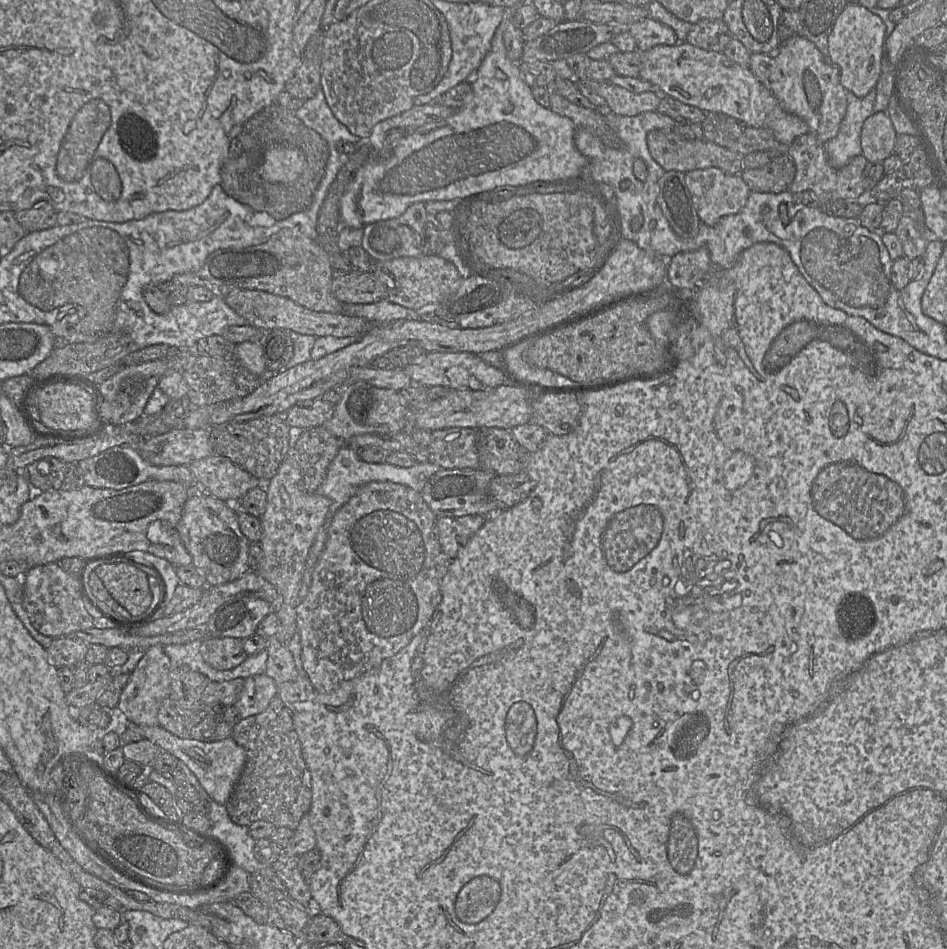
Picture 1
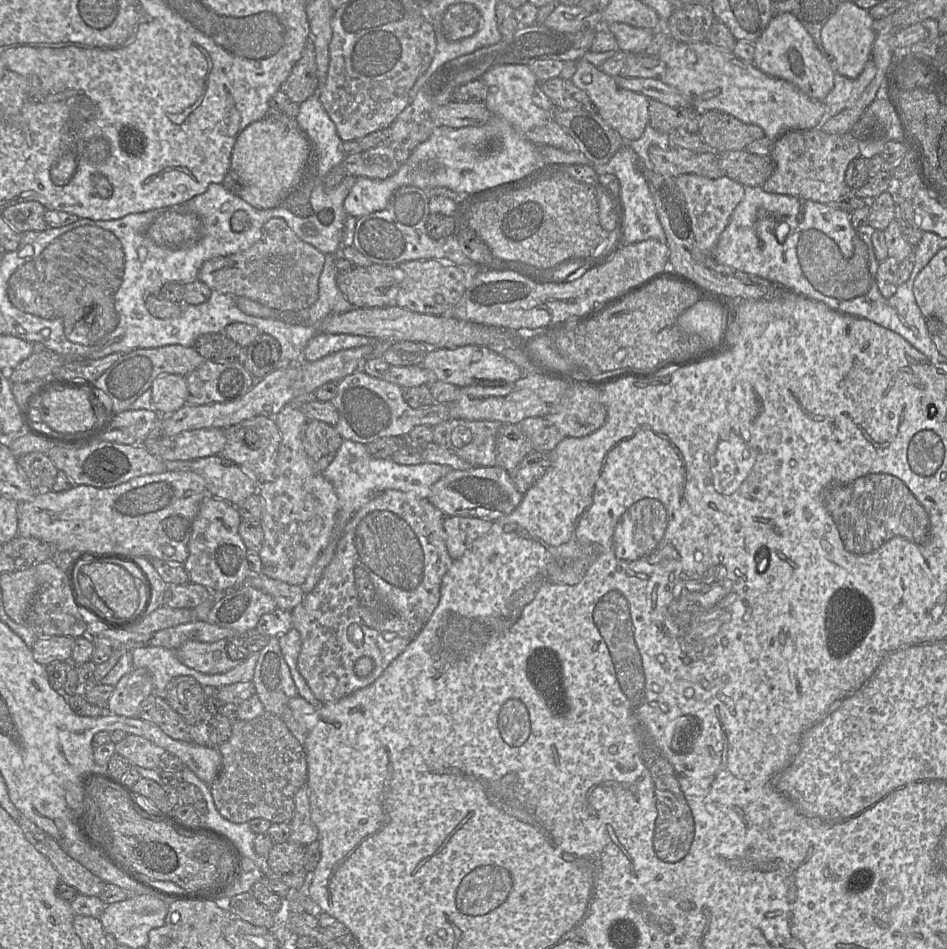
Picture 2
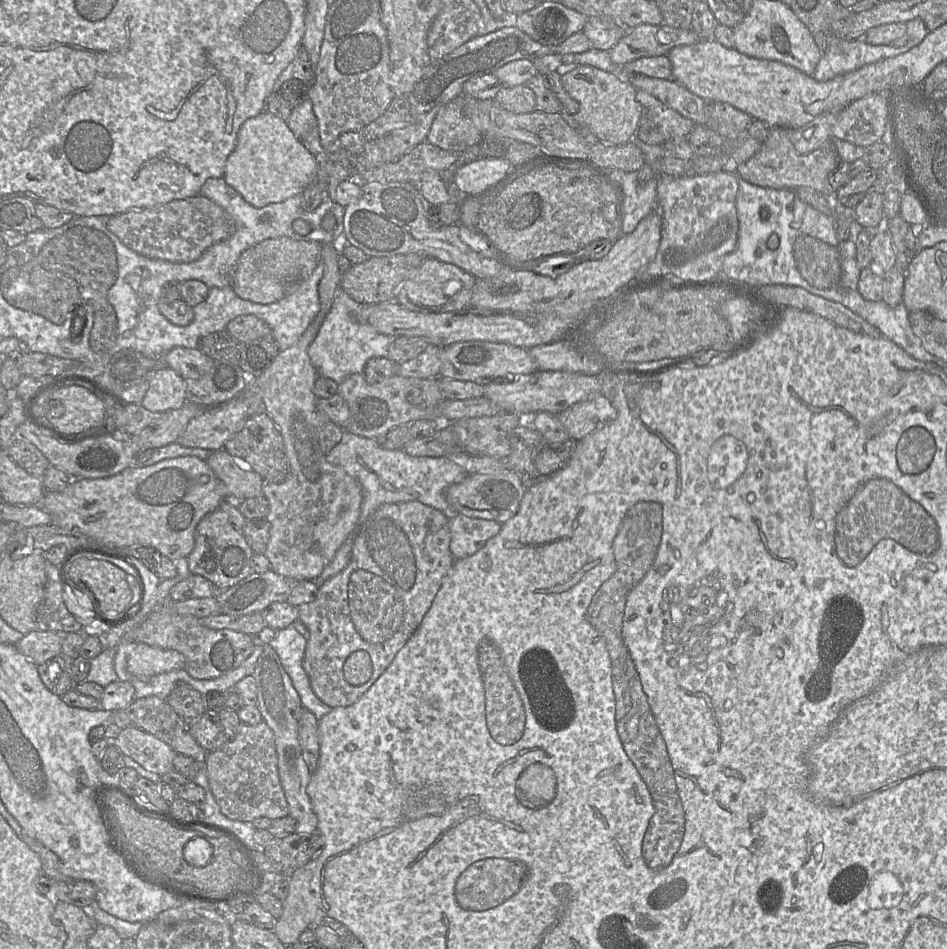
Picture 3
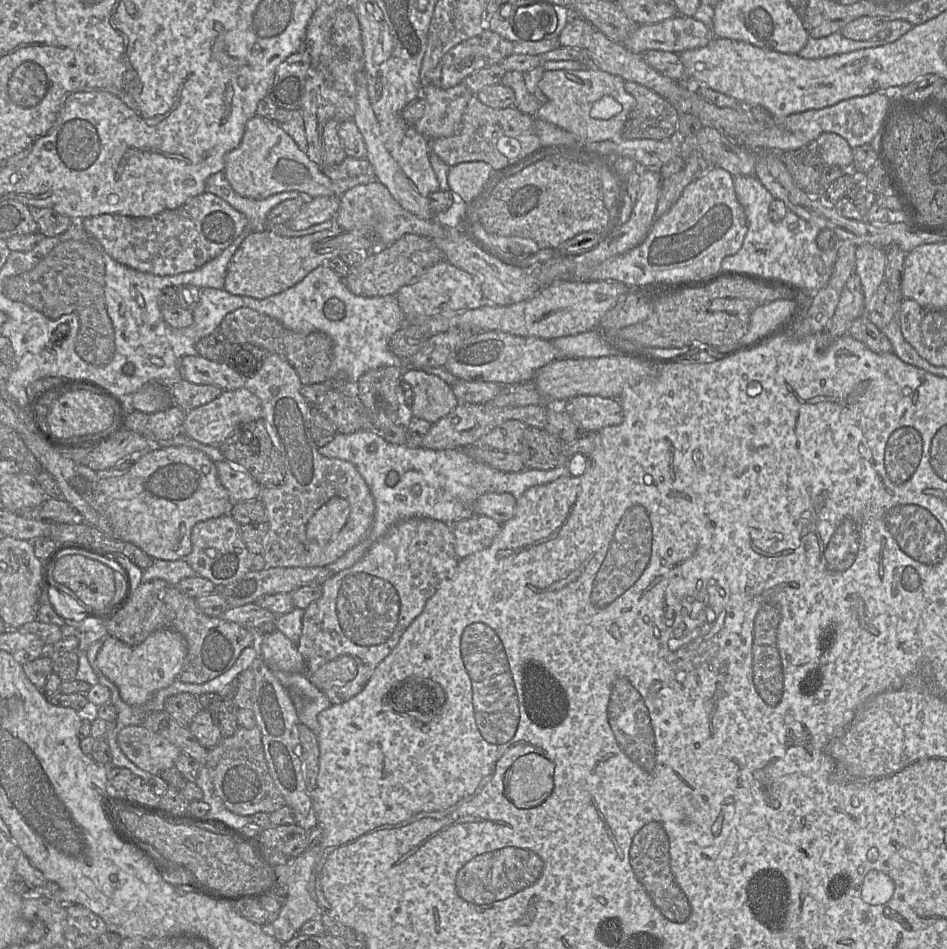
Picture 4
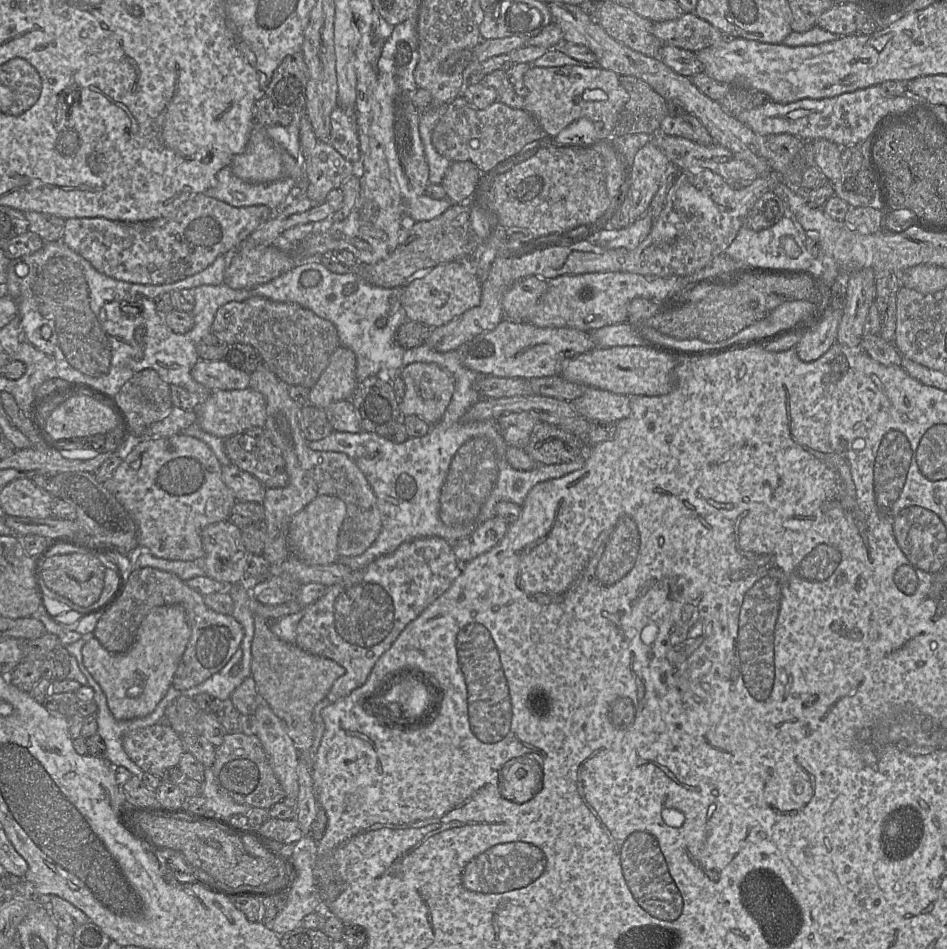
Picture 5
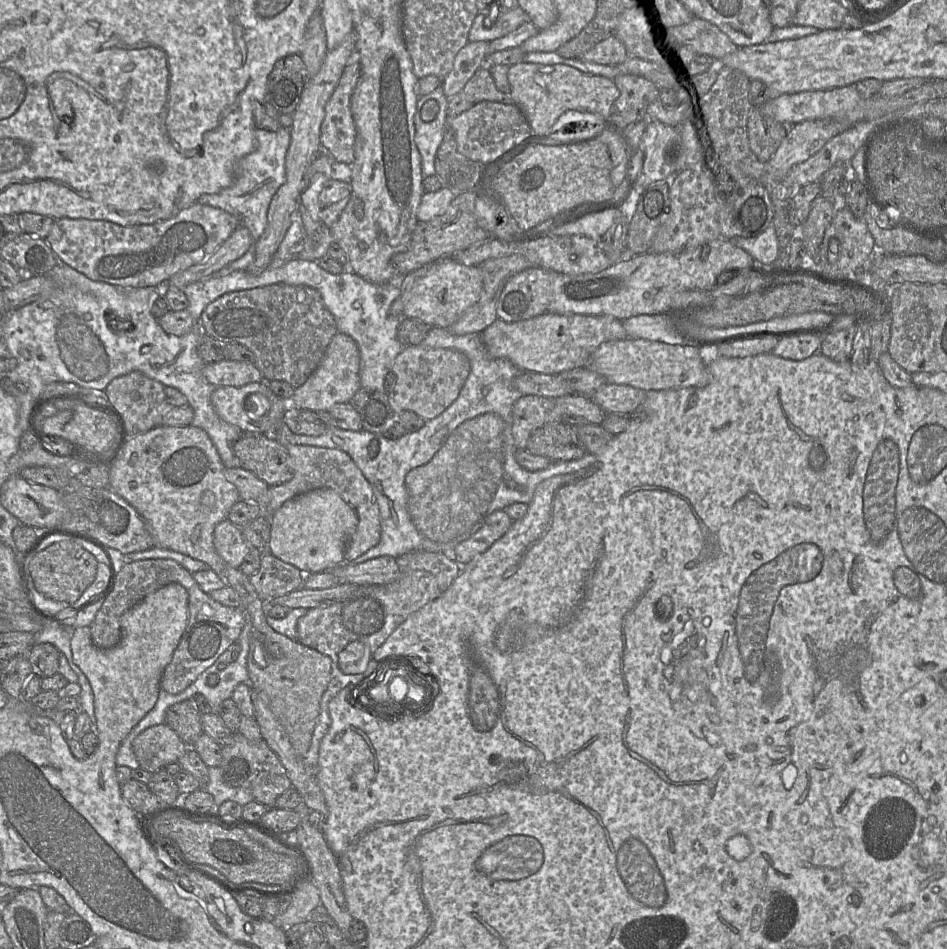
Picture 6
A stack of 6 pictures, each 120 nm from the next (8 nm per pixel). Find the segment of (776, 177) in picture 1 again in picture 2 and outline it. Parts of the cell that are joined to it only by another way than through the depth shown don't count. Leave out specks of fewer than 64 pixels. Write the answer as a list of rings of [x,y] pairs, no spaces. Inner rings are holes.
[[[745,150],[717,152],[723,176],[743,186],[761,187],[774,173],[776,165],[770,156]]]

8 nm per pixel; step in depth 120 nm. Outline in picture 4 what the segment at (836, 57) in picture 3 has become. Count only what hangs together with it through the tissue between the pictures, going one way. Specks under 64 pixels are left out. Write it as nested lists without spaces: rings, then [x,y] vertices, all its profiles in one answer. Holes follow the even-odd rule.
[[[837,32],[822,38],[809,37],[806,45],[798,55],[806,59],[819,59],[845,54],[859,49],[874,48],[883,44],[884,40],[856,41],[848,39]]]

